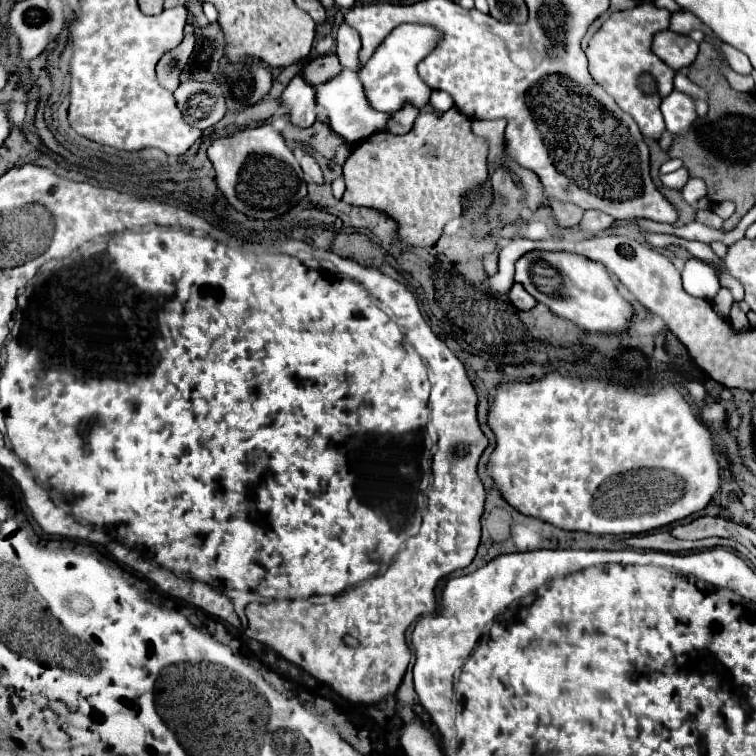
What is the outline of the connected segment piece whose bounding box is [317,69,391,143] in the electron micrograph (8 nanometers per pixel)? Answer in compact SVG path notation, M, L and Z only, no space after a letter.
M343 69L343 73L339 77L335 77L335 81L327 81L325 85L317 87L317 105L327 109L331 129L337 135L341 135L347 143L359 143L359 141L365 141L371 133L385 131L387 121L391 117L391 113L381 113L369 105L363 83L361 83L357 71L351 71L351 69Z

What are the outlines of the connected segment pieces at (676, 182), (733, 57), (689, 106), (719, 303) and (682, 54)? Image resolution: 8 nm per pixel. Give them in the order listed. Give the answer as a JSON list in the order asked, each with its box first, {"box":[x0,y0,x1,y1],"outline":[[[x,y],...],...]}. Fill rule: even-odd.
[{"box":[661,167,689,191],"outline":[[[681,167],[677,173],[667,173],[667,175],[661,175],[661,181],[665,187],[669,189],[675,189],[675,191],[681,191],[685,187],[685,183],[689,181],[689,171],[685,167]]]},{"box":[711,38,753,75],"outline":[[[714,38],[711,40],[715,47],[720,50],[721,53],[724,53],[725,59],[734,71],[741,75],[751,74],[753,67],[744,53],[728,44],[723,44]]]},{"box":[661,91,697,135],"outline":[[[673,91],[669,97],[665,97],[661,103],[661,111],[667,131],[673,135],[685,135],[697,121],[693,97],[681,91]]]},{"box":[713,287,733,321],"outline":[[[725,287],[725,289],[721,289],[721,291],[715,295],[715,299],[713,299],[713,309],[717,311],[719,317],[723,317],[725,321],[729,321],[729,309],[731,309],[731,305],[733,305],[733,295],[731,295],[731,291]]]},{"box":[653,29,699,71],"outline":[[[667,29],[655,35],[653,53],[661,57],[669,67],[679,71],[679,67],[689,67],[691,61],[695,61],[699,53],[699,43],[695,43],[691,37],[685,39],[685,35]]]}]

